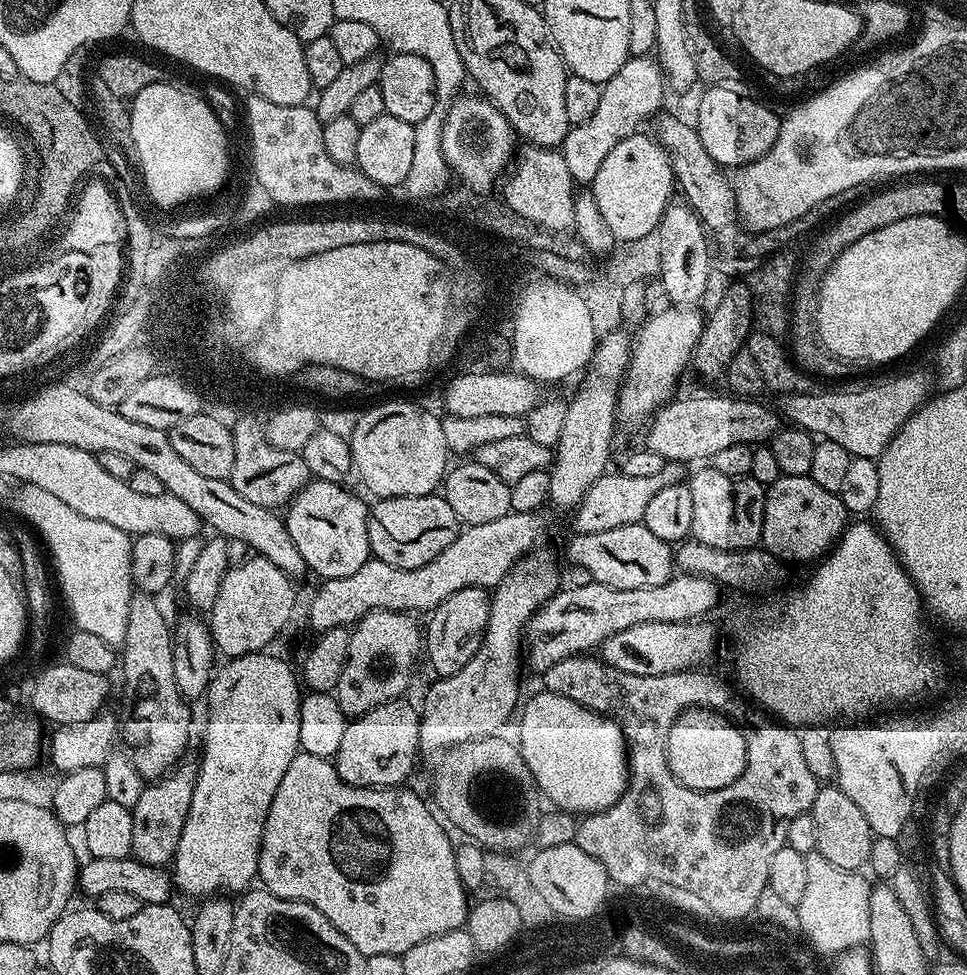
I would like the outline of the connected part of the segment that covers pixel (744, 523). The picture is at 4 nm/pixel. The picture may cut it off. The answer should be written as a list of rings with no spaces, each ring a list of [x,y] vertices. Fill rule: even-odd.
[[[700,466],[687,481],[690,498],[694,502],[694,522],[691,539],[706,542],[706,546],[714,546],[718,550],[738,550],[739,548],[755,548],[760,544],[762,534],[762,514],[764,513],[765,485],[754,482],[748,476],[727,476],[718,474],[711,466]]]

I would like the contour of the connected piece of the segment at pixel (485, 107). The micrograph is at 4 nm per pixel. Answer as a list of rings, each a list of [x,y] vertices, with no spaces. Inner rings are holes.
[[[475,95],[453,99],[442,126],[442,154],[453,173],[472,186],[488,184],[496,175],[499,177],[509,167],[518,148],[518,137],[500,109],[483,95]]]

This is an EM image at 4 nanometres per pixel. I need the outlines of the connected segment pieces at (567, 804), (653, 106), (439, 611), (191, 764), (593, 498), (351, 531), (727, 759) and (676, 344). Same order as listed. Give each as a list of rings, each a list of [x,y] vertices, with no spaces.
[[[540,690],[523,705],[520,716],[520,740],[518,747],[530,774],[536,780],[543,799],[557,809],[573,814],[605,812],[624,793],[630,783],[630,757],[624,731],[610,716],[601,716],[588,708],[547,690]]]
[[[651,55],[631,57],[624,63],[622,70],[614,74],[614,78],[603,84],[594,115],[586,118],[586,122],[571,125],[562,145],[566,167],[577,185],[591,185],[606,154],[610,154],[610,150],[614,150],[614,146],[618,146],[622,138],[637,135],[641,131],[640,123],[643,120],[644,123],[651,121],[661,111],[660,103],[664,100],[664,92],[666,93],[664,71]]]
[[[466,588],[458,590],[458,594],[450,594],[450,598],[432,609],[427,617],[428,628],[426,624],[426,660],[428,656],[437,677],[458,674],[458,670],[462,670],[462,666],[466,666],[466,662],[474,658],[484,637],[491,601],[489,589]]]
[[[181,759],[165,776],[149,783],[141,790],[141,796],[131,806],[134,834],[132,856],[143,864],[171,865],[176,858],[178,838],[182,838],[182,826],[186,826],[186,814],[190,814],[190,798],[194,798],[194,786],[200,773],[195,759]]]
[[[665,462],[662,470],[652,476],[630,478],[630,474],[622,474],[619,470],[609,470],[586,490],[580,503],[574,509],[572,524],[579,534],[602,534],[602,530],[615,530],[617,526],[630,526],[643,521],[646,506],[655,495],[662,490],[662,486],[674,486],[685,479],[685,465],[680,462]]]
[[[309,479],[308,485],[301,490],[287,505],[284,525],[288,528],[290,538],[294,538],[294,546],[298,546],[298,554],[302,554],[305,569],[309,573],[320,576],[321,581],[334,578],[346,578],[346,574],[354,574],[358,566],[362,566],[370,558],[368,550],[368,509],[352,492],[347,492],[344,484],[335,484],[325,480]]]
[[[687,709],[679,715],[667,736],[666,754],[676,780],[696,792],[725,789],[745,772],[748,761],[743,731],[713,709]]]
[[[668,306],[665,312],[656,312],[640,328],[640,337],[634,340],[628,357],[628,371],[619,385],[616,410],[621,421],[640,424],[651,421],[659,408],[677,395],[676,383],[688,368],[692,352],[703,332],[705,317],[692,306]]]

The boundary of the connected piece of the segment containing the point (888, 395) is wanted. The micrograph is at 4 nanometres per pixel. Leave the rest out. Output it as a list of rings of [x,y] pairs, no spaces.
[[[908,372],[869,388],[852,388],[849,392],[794,392],[780,401],[779,411],[789,425],[804,428],[820,440],[838,442],[842,450],[864,460],[875,461],[898,434],[903,424],[930,399],[933,381],[924,372]]]

